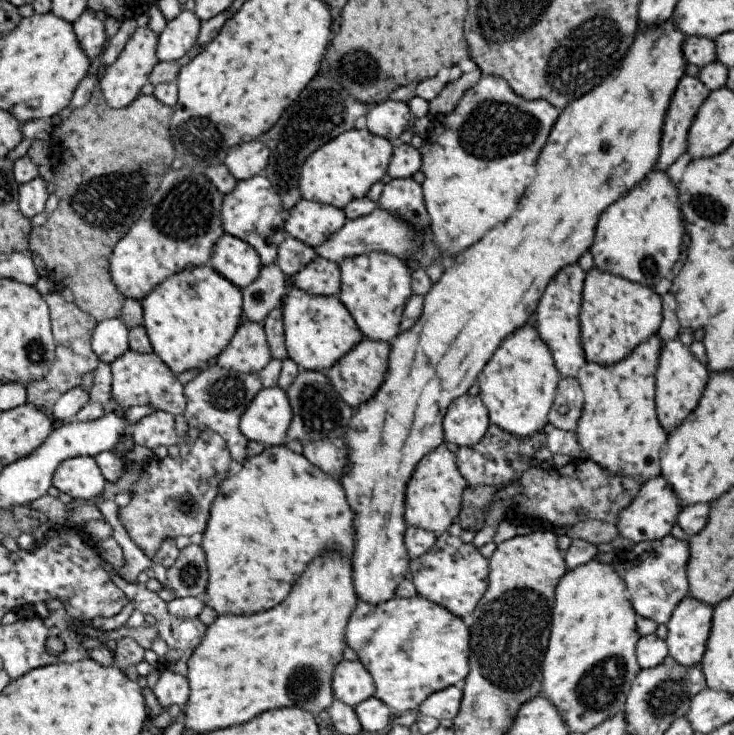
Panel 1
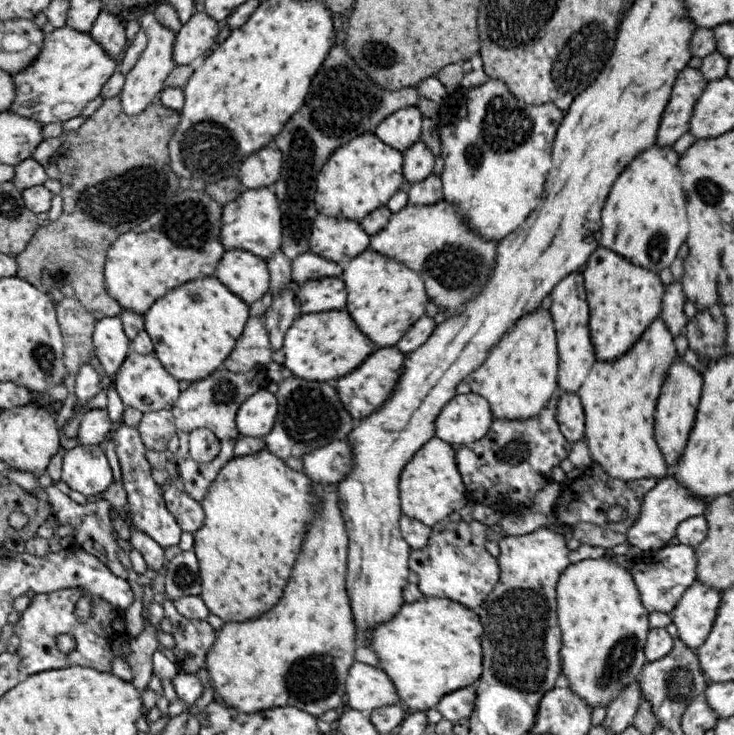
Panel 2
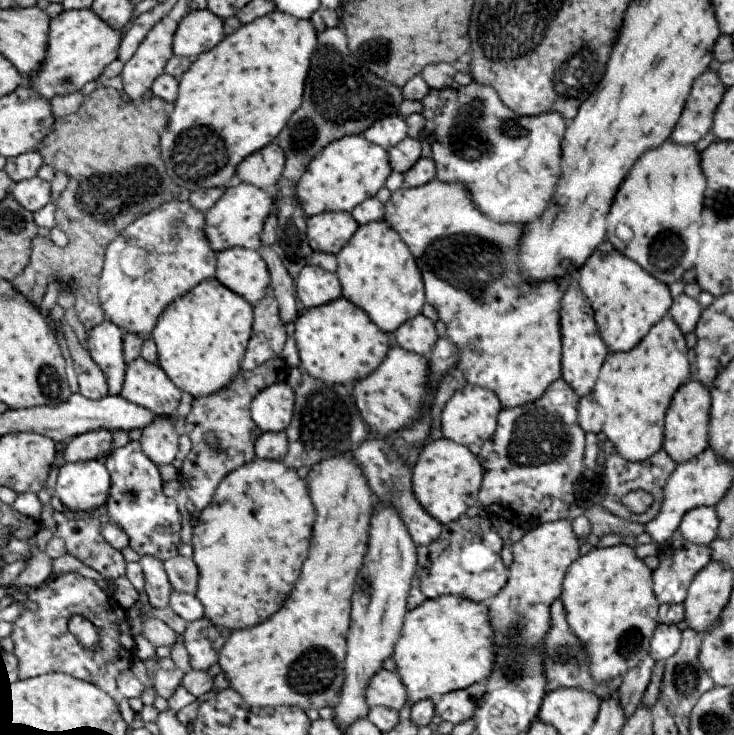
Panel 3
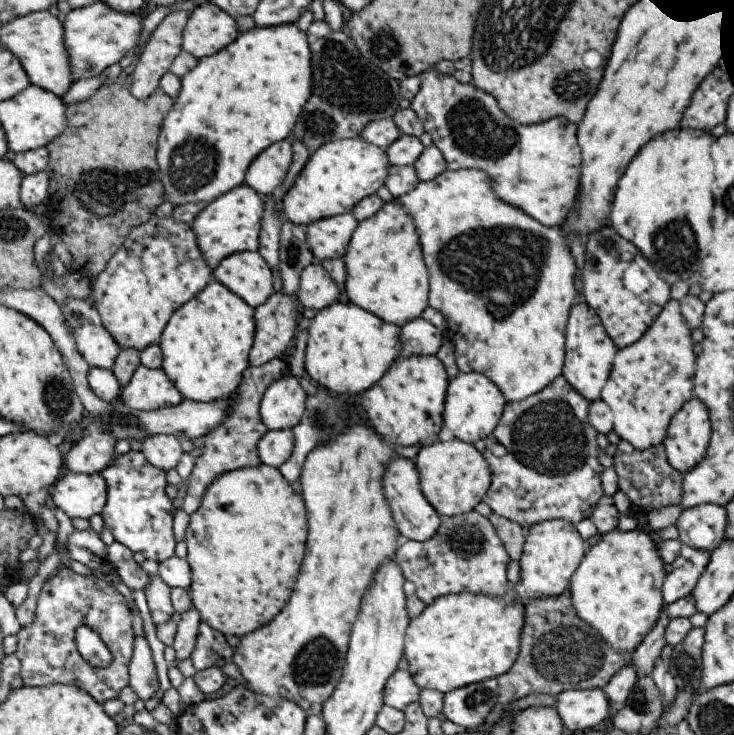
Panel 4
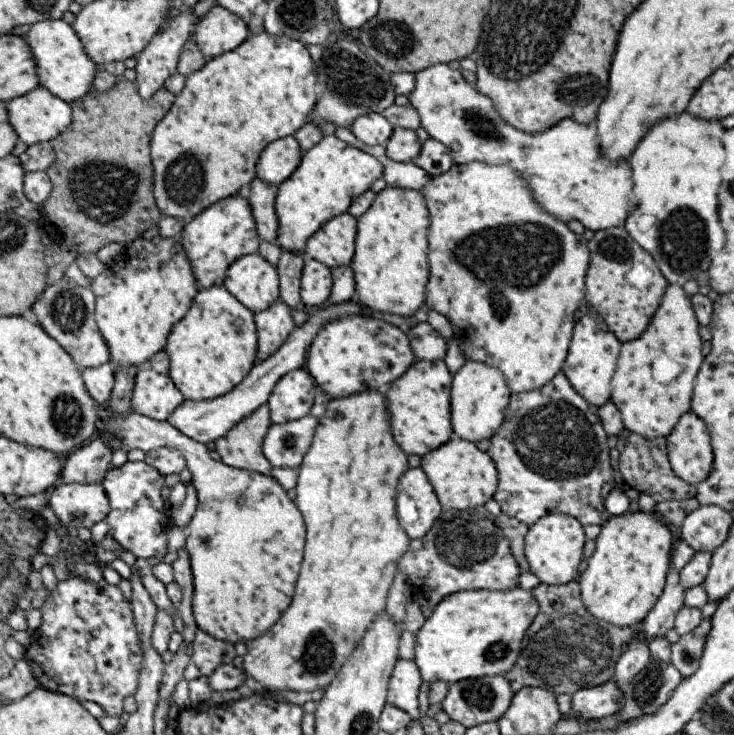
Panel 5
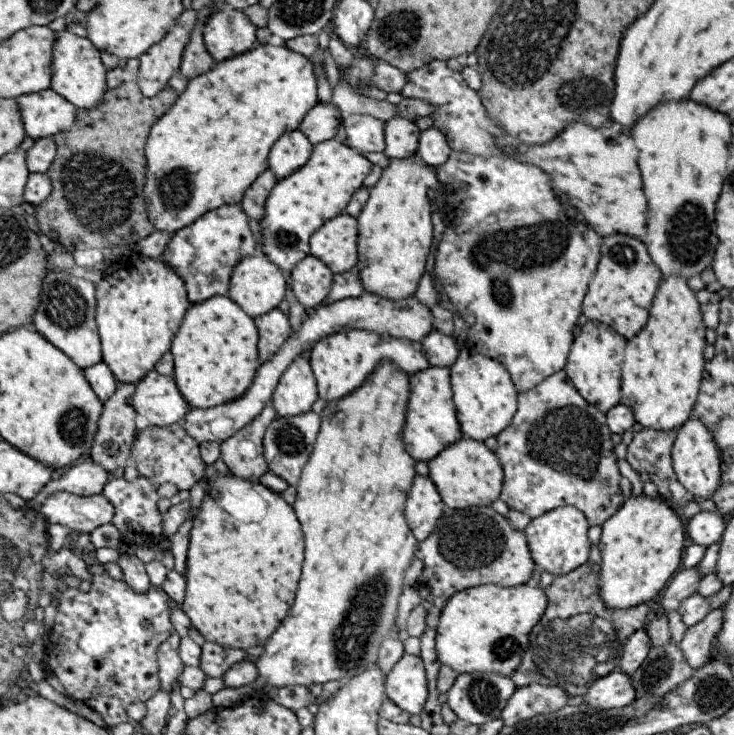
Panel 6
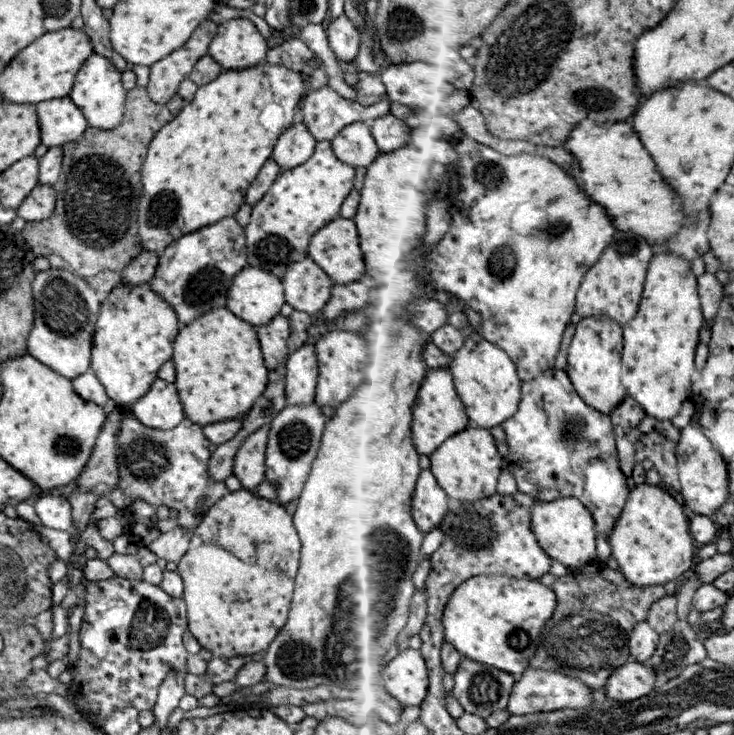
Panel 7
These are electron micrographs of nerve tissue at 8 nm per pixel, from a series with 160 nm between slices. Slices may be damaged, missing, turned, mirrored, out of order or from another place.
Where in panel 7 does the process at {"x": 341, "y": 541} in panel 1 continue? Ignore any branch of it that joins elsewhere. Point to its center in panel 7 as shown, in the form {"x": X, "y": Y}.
{"x": 239, "y": 574}

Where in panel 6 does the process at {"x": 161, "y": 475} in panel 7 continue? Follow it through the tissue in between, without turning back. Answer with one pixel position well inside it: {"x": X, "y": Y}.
{"x": 162, "y": 454}

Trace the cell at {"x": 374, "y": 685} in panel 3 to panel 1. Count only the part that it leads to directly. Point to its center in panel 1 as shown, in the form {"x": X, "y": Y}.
{"x": 351, "y": 683}

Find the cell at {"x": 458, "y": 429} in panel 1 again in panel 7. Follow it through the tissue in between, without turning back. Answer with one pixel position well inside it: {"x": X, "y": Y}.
{"x": 485, "y": 379}

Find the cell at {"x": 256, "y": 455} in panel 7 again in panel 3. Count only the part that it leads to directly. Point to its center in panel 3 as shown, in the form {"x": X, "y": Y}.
{"x": 227, "y": 414}

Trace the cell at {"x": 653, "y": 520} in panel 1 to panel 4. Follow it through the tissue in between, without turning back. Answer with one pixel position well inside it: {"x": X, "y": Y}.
{"x": 733, "y": 321}

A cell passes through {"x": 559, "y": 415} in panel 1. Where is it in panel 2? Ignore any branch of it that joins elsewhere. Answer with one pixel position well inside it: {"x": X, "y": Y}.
{"x": 570, "y": 418}

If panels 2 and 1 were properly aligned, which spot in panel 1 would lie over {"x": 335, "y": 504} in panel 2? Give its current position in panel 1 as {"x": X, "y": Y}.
{"x": 350, "y": 507}

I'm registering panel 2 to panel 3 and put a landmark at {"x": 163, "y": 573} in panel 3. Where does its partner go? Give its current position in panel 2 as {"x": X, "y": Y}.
{"x": 164, "y": 570}

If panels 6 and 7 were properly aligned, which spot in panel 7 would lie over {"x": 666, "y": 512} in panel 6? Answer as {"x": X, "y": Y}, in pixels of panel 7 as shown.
{"x": 666, "y": 514}

